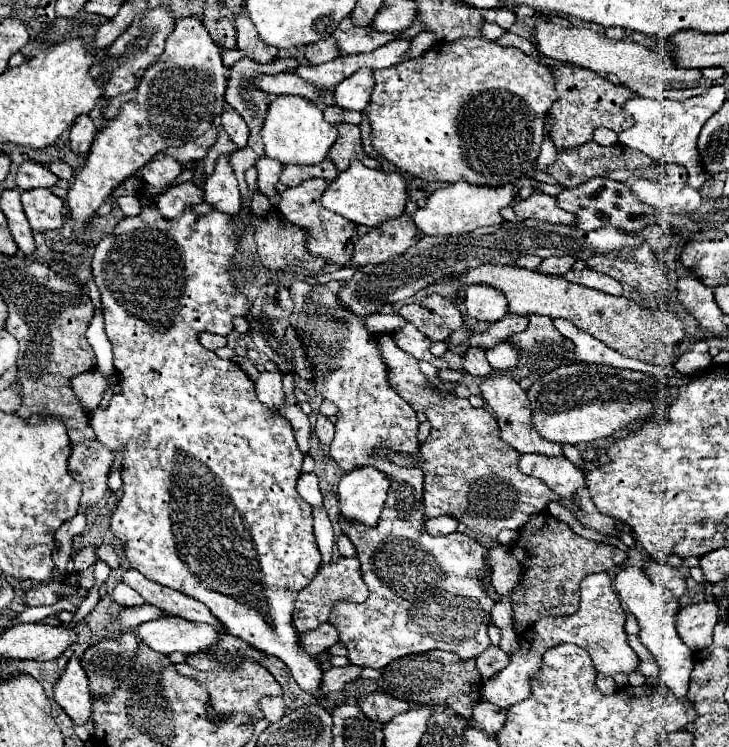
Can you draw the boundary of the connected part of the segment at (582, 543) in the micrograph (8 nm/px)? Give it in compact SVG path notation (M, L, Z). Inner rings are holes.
M547 512L531 516L529 524L519 530L519 540L511 550L523 568L521 582L511 592L513 622L521 628L529 628L543 616L575 614L579 610L579 582L587 574L607 572L609 568L623 564L627 558L627 554L617 546L589 542L577 536L567 524Z

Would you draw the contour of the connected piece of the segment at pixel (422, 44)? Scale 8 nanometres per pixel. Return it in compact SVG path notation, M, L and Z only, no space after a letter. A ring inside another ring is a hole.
M429 32L417 34L417 36L411 40L411 50L409 50L407 58L417 58L417 56L425 54L435 42L437 42L437 38L435 38L433 34L429 34Z

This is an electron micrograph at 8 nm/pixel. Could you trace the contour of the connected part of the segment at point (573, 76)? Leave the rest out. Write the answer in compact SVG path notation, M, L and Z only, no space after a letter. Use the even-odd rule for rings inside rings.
M567 64L567 66L555 66L553 72L557 84L557 102L553 104L553 108L549 110L549 114L555 118L555 124L551 128L551 140L555 142L557 150L563 148L573 148L573 146L581 146L585 142L593 140L593 132L597 128L609 128L613 132L623 132L627 128L631 128L635 122L631 118L631 114L627 114L623 110L625 102L629 98L633 98L635 94L621 84L611 84L609 80L601 78L597 72Z

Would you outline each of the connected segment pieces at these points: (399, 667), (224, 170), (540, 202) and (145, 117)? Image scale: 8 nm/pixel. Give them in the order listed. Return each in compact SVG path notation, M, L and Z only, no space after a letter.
M429 650L423 654L413 654L399 658L383 668L383 676L379 680L379 686L389 692L391 696L397 696L401 700L409 700L409 704L445 704L453 708L457 714L461 714L465 720L471 718L473 706L479 702L479 686L481 676L475 668L475 660L461 660L453 652L443 650Z
M229 154L217 158L213 174L209 174L205 186L205 202L215 210L235 216L241 212L241 194L237 188L237 178L229 162Z
M533 192L529 198L517 202L513 206L515 214L521 218L537 218L537 220L547 220L547 222L561 222L561 224L575 224L575 214L561 210L557 206L557 198L543 194L543 192Z
M193 16L179 18L167 38L163 54L139 78L137 98L123 104L119 114L95 134L89 156L75 174L67 194L75 234L85 232L87 222L107 196L157 152L195 140L213 126L225 106L227 72L221 60L221 48L209 40L201 20Z

